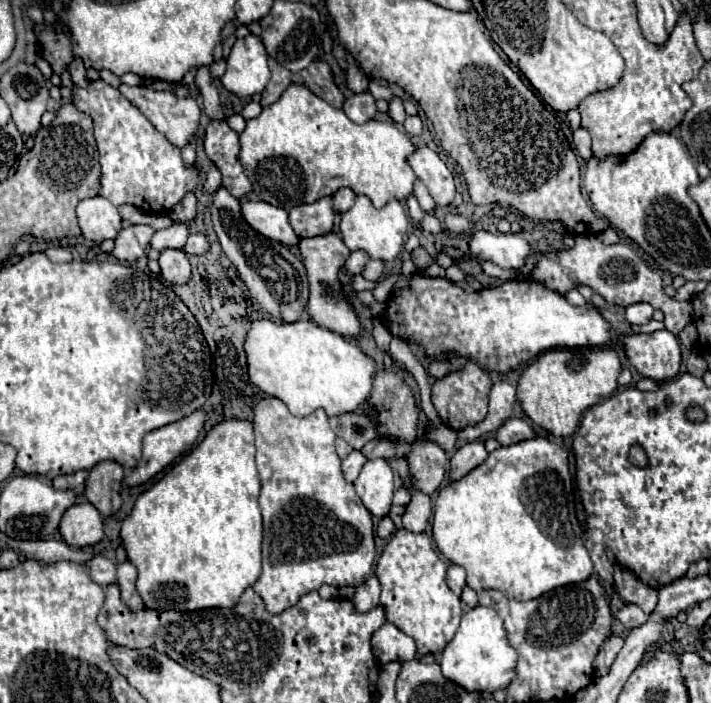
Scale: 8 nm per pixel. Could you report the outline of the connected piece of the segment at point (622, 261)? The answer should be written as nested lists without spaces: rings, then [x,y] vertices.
[[[576,236],[576,246],[570,250],[562,250],[558,254],[542,256],[538,266],[532,270],[532,278],[542,282],[544,286],[566,294],[578,284],[586,284],[604,296],[610,304],[628,306],[636,302],[648,302],[654,309],[661,310],[664,314],[666,330],[678,334],[682,328],[693,321],[693,308],[690,301],[678,301],[676,298],[666,296],[662,276],[650,268],[634,250],[626,244],[606,246],[596,236]]]

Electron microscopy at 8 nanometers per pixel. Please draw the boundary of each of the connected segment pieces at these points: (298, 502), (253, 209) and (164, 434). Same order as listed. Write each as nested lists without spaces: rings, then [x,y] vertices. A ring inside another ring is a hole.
[[[264,398],[254,408],[254,434],[256,434],[256,466],[262,480],[260,510],[264,518],[262,542],[262,574],[254,582],[254,592],[264,600],[270,614],[282,614],[292,608],[302,596],[318,590],[322,584],[336,588],[358,588],[372,574],[376,546],[374,522],[358,498],[353,484],[344,480],[340,458],[334,448],[336,434],[330,428],[324,410],[316,410],[306,418],[296,418],[288,412],[286,404],[278,398]]]
[[[248,200],[240,204],[244,220],[262,236],[282,242],[282,244],[296,244],[300,238],[292,232],[288,224],[288,212],[284,208],[276,208],[268,202]]]
[[[196,410],[194,414],[178,420],[178,422],[172,422],[172,424],[166,424],[162,428],[156,428],[152,432],[148,432],[144,436],[144,450],[142,450],[142,458],[138,462],[138,466],[126,470],[126,476],[124,476],[124,484],[126,486],[138,486],[138,484],[144,484],[148,482],[154,474],[158,474],[160,470],[164,470],[168,464],[172,464],[176,458],[180,458],[182,454],[190,452],[204,428],[204,422],[206,422],[206,414],[202,410]]]

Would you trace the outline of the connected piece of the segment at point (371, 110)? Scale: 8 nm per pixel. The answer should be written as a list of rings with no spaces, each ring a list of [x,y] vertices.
[[[370,92],[352,94],[352,96],[344,102],[342,110],[344,110],[344,114],[346,114],[352,122],[362,124],[364,120],[374,118],[374,114],[376,114],[376,102],[374,102],[374,96],[372,96]]]

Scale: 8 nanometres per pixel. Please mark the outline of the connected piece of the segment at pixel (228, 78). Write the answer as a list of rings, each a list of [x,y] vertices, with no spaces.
[[[254,34],[238,38],[228,56],[224,88],[240,98],[246,98],[262,92],[268,82],[270,82],[270,68],[262,40]]]

